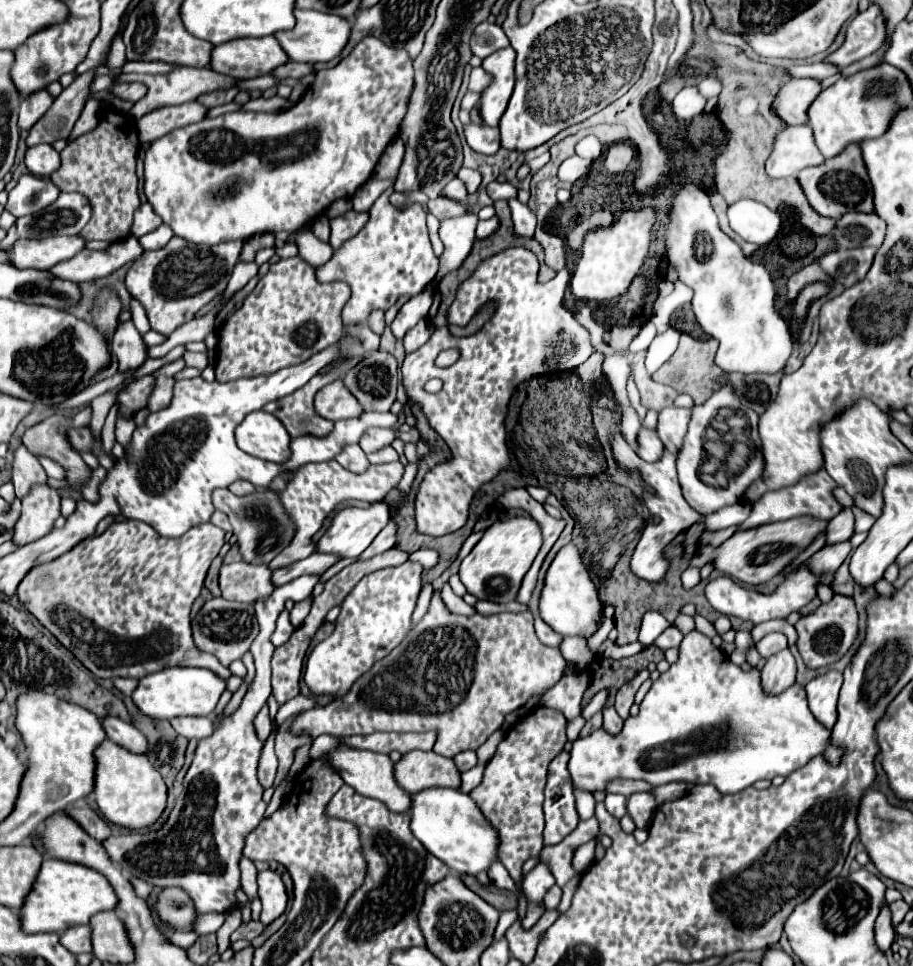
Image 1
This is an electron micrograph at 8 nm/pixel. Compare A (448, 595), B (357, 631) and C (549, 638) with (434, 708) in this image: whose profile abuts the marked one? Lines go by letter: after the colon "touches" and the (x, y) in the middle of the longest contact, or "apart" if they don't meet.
A: touches (452, 611)
B: touches (373, 665)
C: touches (539, 639)

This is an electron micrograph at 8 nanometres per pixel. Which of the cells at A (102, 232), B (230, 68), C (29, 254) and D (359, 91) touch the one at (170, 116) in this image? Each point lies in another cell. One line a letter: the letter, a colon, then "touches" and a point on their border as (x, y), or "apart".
A: touches (137, 132)
B: apart
C: apart
D: touches (179, 127)

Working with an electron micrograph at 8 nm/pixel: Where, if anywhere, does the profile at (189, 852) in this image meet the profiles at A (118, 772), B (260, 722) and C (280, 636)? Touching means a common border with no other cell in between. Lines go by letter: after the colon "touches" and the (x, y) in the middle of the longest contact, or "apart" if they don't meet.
A: touches (134, 830)
B: touches (254, 726)
C: touches (275, 628)

